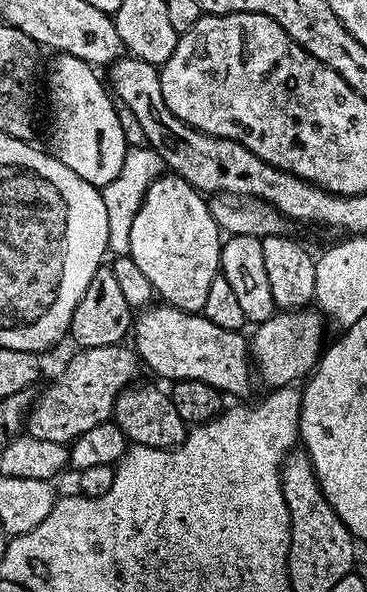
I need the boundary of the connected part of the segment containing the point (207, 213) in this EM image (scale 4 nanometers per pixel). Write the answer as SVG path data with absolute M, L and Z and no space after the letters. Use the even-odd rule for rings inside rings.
M162 174L155 182L151 182L139 206L139 214L135 214L128 256L133 259L135 266L139 266L139 270L143 270L143 274L147 274L147 282L151 282L154 293L164 303L185 312L200 314L203 302L207 302L207 289L221 271L222 243L223 233L217 227L206 197L190 186L183 177Z

